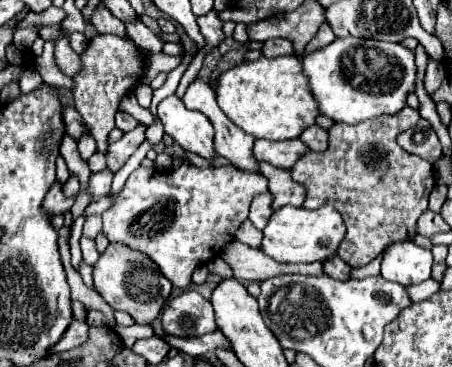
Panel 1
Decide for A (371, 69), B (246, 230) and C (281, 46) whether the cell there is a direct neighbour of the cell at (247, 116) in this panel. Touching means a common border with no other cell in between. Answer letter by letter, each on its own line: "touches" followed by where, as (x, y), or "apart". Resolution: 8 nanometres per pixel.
A: touches (309, 88)
B: apart
C: touches (276, 57)

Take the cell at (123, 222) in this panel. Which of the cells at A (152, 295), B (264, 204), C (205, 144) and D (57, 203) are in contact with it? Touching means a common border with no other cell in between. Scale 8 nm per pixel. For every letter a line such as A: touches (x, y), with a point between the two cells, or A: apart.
A: touches (147, 257)
B: touches (251, 202)
C: touches (180, 146)
D: apart

